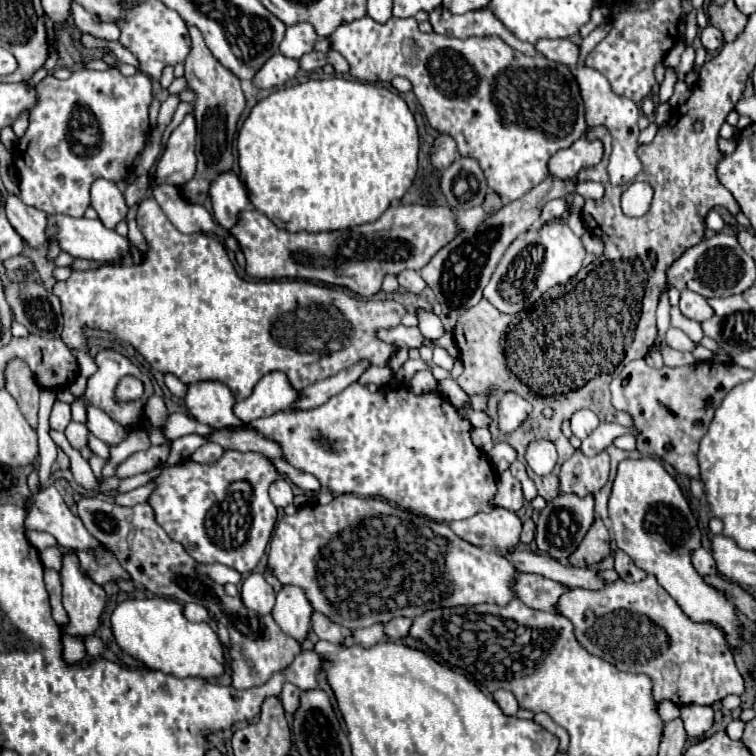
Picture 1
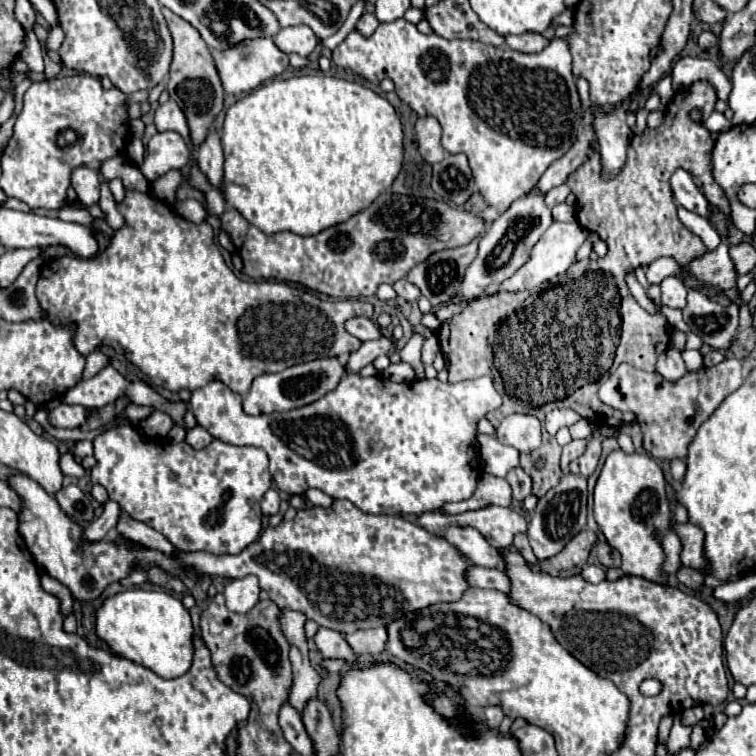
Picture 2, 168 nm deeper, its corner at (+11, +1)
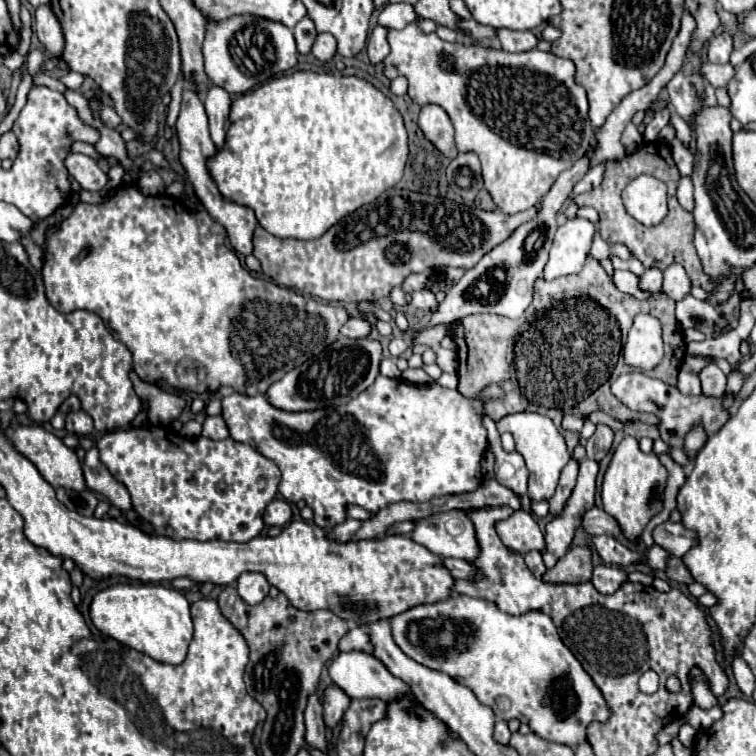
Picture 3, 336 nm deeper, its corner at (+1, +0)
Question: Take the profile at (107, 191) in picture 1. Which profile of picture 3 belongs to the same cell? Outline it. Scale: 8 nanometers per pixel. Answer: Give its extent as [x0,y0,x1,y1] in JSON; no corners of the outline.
[65,152,107,192]

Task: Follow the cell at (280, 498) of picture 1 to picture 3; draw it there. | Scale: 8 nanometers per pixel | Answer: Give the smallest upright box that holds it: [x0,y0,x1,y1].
[263,498,291,528]

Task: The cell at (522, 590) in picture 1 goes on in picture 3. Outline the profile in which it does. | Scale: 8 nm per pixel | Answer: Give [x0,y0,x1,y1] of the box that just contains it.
[443,558,475,578]

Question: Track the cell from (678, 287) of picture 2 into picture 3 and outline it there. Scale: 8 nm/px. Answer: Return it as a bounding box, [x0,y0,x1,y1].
[663,264,691,300]

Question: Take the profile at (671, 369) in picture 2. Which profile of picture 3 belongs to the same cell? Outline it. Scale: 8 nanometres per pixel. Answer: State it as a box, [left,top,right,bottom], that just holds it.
[677,370,701,396]

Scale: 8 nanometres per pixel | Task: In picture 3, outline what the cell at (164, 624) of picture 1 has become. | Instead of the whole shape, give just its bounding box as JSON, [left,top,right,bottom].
[89,584,193,664]

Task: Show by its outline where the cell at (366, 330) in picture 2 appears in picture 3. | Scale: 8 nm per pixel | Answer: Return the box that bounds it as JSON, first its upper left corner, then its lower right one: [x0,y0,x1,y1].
[341,316,369,338]

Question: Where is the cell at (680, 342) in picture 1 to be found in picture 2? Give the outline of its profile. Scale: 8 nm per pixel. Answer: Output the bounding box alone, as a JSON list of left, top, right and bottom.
[681,349,703,371]

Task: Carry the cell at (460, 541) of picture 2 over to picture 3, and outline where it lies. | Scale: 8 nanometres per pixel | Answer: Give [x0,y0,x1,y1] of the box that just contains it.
[411,510,479,560]

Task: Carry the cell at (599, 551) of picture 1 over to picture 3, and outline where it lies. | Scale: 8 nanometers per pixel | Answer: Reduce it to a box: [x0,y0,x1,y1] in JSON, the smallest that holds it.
[543,548,591,584]

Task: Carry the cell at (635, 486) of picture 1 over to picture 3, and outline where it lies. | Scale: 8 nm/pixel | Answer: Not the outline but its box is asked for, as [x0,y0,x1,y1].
[601,436,667,540]

